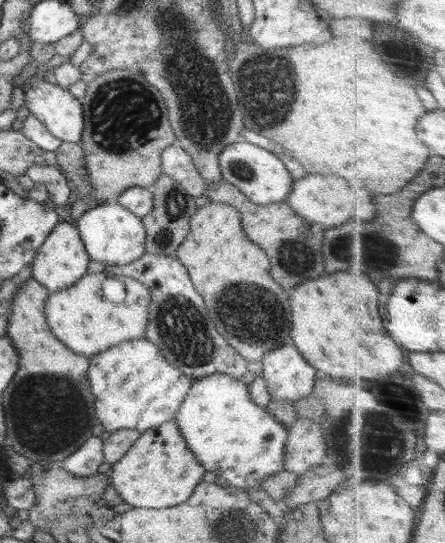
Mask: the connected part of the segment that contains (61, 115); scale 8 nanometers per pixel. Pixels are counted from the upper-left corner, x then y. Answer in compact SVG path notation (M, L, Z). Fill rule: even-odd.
M45 80L28 81L24 106L48 131L63 142L81 143L84 112L81 100Z

